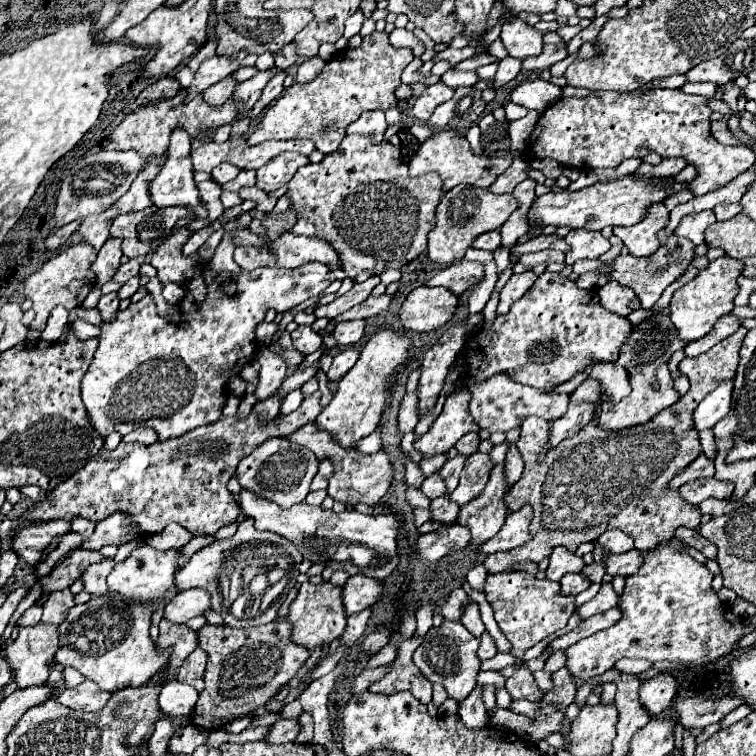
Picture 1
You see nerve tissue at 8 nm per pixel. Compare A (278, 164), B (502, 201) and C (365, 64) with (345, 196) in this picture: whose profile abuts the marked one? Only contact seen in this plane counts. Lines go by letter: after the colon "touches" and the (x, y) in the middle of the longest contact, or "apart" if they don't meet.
A: touches (296, 171)
B: touches (435, 222)
C: touches (338, 147)

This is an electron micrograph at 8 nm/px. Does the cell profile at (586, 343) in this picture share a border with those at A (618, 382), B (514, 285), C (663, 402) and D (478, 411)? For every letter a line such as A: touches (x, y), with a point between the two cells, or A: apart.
A: touches (602, 361)
B: touches (519, 298)
C: touches (623, 344)
D: touches (512, 379)

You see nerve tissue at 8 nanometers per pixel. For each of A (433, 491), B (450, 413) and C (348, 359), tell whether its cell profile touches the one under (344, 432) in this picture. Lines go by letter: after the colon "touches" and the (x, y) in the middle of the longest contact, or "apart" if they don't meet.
A: apart
B: apart
C: touches (353, 366)

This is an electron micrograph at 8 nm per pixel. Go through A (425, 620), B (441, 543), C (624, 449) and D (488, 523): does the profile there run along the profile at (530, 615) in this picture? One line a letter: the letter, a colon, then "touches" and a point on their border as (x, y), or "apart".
A: apart
B: apart
C: touches (500, 571)
D: apart

